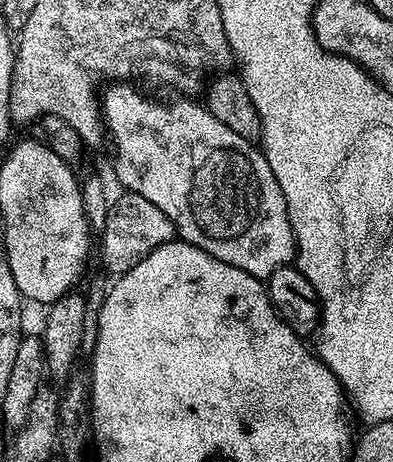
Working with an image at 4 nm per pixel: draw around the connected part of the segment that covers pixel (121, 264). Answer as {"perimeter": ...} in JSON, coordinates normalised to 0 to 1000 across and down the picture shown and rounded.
{"perimeter":[[[308,416],[282,437],[285,455],[265,478],[265,498],[249,504],[249,548],[254,565],[285,589],[285,595],[328,591],[382,543],[412,535],[450,511],[448,494],[382,439],[382,431],[361,431],[349,418]]]}

